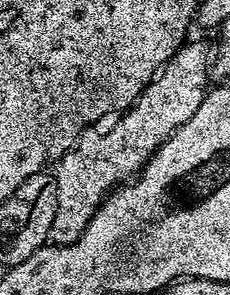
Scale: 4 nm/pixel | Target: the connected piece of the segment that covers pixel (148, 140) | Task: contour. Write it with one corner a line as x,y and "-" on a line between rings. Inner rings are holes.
191,42
181,46
140,93
136,103
123,111
105,134
99,134
96,128
85,130
75,146
55,163
58,212
54,212
54,224
48,233
51,245
65,246
77,242
101,202
117,186
139,175
152,153
178,127
186,124
194,112
198,112
204,95
210,89
210,50
200,42

